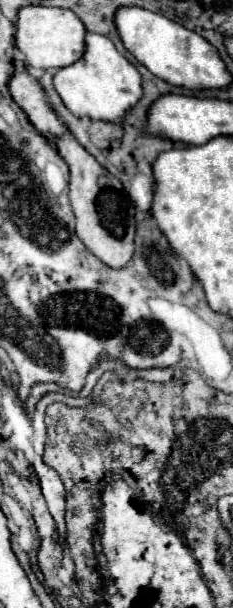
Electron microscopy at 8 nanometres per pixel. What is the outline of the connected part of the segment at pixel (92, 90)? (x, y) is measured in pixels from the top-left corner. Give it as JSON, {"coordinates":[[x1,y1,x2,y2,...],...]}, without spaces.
{"coordinates":[[87,34,85,44,85,56,79,62,57,70,55,90,73,116,87,116,91,120,121,124,127,110,133,108,143,96,141,74,123,54,117,52,107,36]]}

